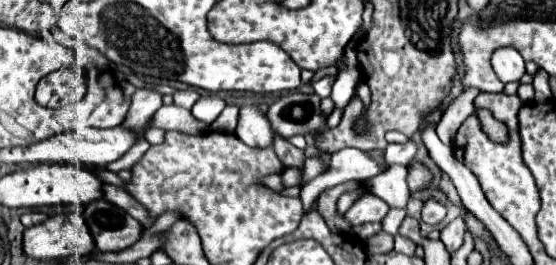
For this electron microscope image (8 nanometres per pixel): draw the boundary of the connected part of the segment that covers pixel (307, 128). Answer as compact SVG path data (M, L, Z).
M282 94L268 108L266 116L272 130L282 138L290 138L294 134L312 134L326 124L326 120L320 116L320 98L316 94Z

